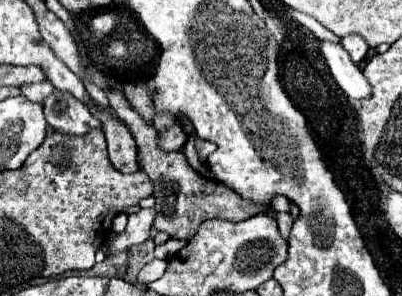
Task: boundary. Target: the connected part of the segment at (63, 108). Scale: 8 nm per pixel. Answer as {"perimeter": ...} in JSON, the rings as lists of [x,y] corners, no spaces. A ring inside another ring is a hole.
{"perimeter":[[[60,89],[48,95],[42,101],[42,105],[48,125],[56,131],[64,131],[70,135],[84,135],[92,127],[100,127],[100,121],[92,117],[92,113],[86,109],[82,101],[76,101],[76,97]]]}

